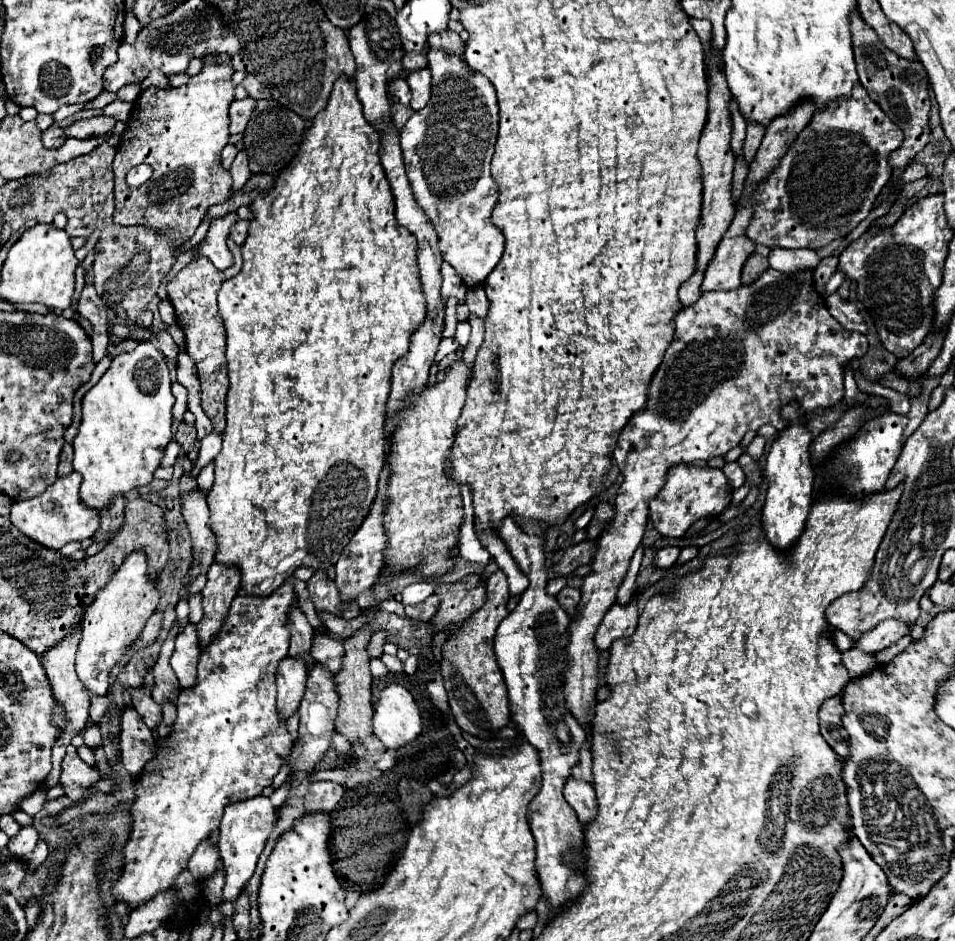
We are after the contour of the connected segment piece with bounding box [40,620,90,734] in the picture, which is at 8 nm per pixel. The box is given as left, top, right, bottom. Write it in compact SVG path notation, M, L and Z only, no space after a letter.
M80 620L78 628L74 632L70 632L66 638L62 638L62 642L58 642L58 646L52 646L50 650L46 650L46 654L40 656L42 668L46 670L46 678L48 678L48 682L52 686L52 694L54 694L56 702L64 708L64 714L66 714L66 726L62 728L62 734L64 732L80 734L84 730L86 722L88 722L90 692L86 690L86 686L82 686L80 678L76 678L76 670L74 670L74 658L76 658L80 634L82 634L82 620Z

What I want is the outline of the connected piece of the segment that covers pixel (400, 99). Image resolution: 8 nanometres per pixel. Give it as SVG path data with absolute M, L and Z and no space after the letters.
M394 78L388 86L388 96L390 96L392 102L408 106L410 104L410 88L408 88L406 80L404 78Z

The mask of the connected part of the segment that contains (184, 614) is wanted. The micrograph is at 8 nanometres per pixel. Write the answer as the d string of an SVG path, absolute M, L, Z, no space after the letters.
M180 600L180 602L178 602L178 606L176 606L176 614L178 614L178 622L180 622L179 633L181 633L189 623L188 600Z

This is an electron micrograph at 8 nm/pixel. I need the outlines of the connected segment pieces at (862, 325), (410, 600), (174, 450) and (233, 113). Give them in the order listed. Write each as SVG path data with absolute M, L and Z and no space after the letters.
M834 292L832 296L826 298L826 304L828 304L828 310L830 314L834 314L834 318L846 328L846 330L852 330L852 332L860 332L860 334L868 334L868 326L858 310L856 304L844 300L838 296L838 292Z
M414 582L414 584L410 584L410 586L406 586L404 590L402 590L402 604L404 606L408 606L408 604L420 604L420 602L424 602L430 594L434 594L434 586L436 586L438 582Z
M172 440L172 442L168 444L168 448L166 448L166 456L162 458L162 466L174 466L174 462L176 462L180 450L182 450L180 444L178 444L176 440Z
M236 100L230 106L230 134L242 134L250 122L250 116L254 112L256 100Z

